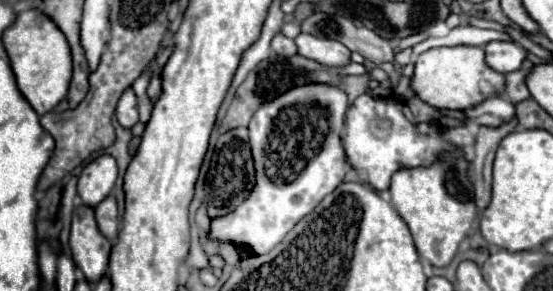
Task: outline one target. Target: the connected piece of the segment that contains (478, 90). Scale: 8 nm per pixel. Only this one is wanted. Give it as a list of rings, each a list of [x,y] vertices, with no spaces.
[[[437,47],[421,53],[415,63],[415,75],[411,79],[415,93],[435,109],[471,109],[483,103],[491,95],[505,91],[505,75],[491,69],[485,63],[485,51],[481,47]]]

